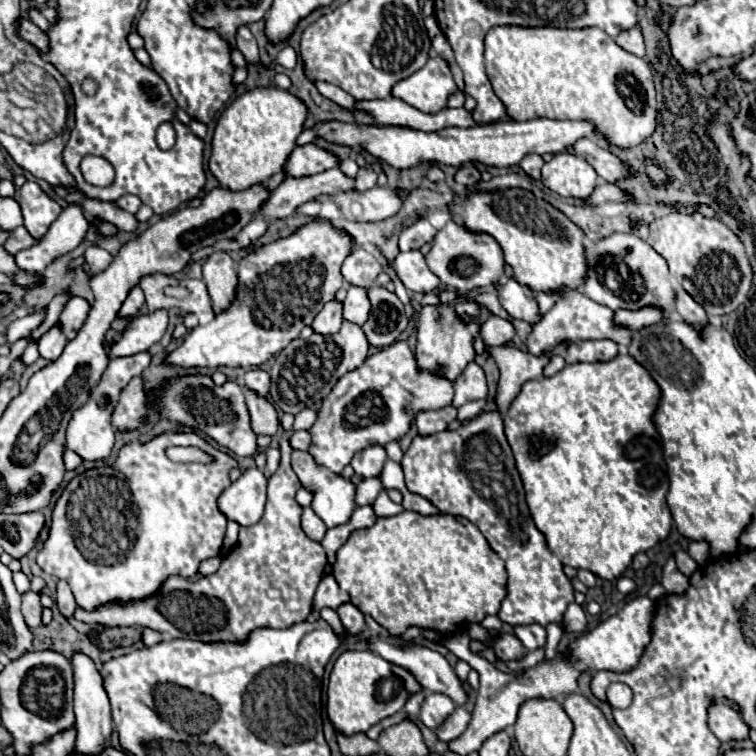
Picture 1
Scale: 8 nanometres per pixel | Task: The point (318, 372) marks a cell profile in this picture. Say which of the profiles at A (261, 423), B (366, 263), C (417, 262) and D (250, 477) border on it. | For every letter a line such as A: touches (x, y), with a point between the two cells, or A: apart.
A: touches (273, 404)
B: apart
C: apart
D: apart

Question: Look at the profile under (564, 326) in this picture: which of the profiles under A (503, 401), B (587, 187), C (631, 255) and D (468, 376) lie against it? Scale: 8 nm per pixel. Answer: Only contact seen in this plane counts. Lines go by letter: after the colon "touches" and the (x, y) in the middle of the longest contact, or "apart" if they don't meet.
A: touches (544, 351)
B: apart
C: touches (594, 300)
D: apart

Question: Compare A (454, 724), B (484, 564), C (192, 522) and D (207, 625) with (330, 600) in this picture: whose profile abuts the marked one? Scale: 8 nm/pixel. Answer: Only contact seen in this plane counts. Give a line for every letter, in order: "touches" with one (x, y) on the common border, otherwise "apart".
A: apart
B: touches (340, 586)
C: apart
D: touches (315, 591)

